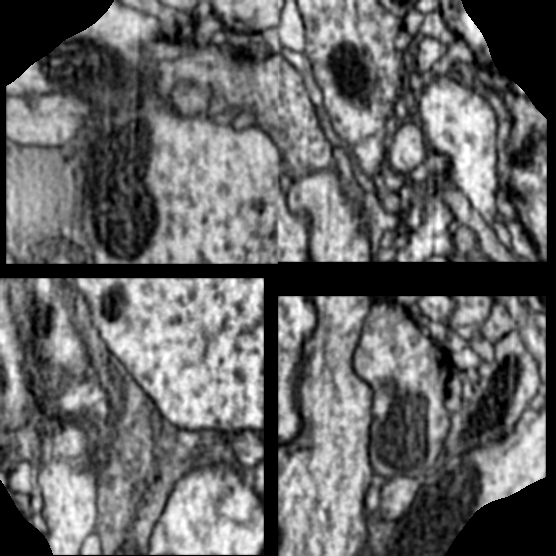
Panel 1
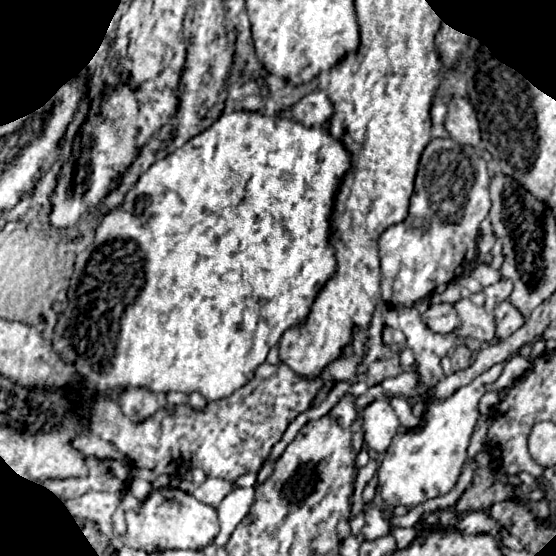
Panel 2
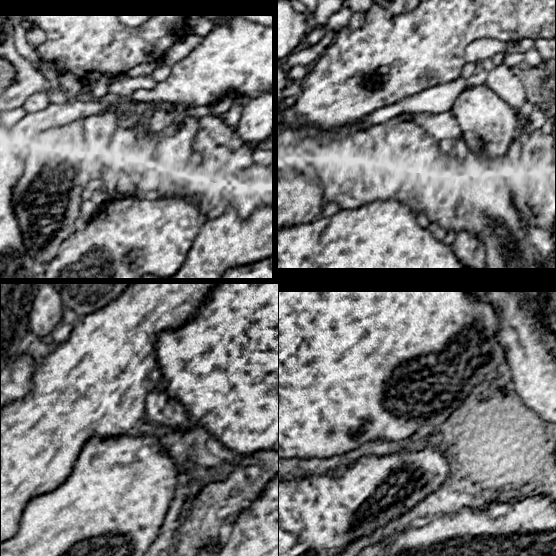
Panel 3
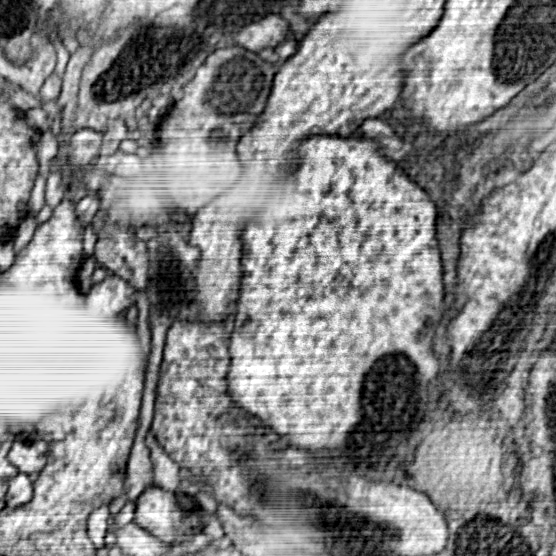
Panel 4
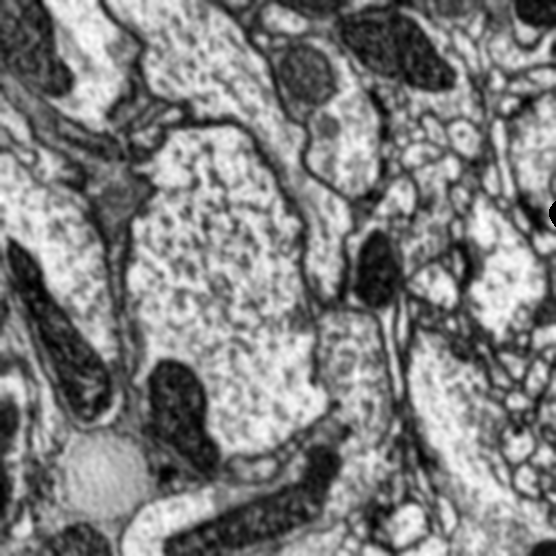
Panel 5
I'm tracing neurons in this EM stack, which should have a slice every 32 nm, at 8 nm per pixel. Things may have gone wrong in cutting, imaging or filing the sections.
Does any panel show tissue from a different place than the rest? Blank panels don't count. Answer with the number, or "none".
none

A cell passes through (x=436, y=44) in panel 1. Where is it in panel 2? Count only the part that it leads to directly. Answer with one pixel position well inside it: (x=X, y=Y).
(x=376, y=527)

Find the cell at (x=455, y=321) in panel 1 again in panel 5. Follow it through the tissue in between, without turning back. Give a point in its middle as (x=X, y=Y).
(x=419, y=153)

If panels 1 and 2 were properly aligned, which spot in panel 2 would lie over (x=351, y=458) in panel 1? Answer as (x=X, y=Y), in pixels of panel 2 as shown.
(x=406, y=146)

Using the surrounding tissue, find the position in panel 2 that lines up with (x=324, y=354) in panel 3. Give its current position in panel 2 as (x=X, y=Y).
(x=213, y=249)

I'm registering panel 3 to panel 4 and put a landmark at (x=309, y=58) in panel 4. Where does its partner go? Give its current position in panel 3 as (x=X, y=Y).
(x=75, y=352)

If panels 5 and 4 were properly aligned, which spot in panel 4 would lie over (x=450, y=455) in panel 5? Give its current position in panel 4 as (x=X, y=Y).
(x=95, y=467)

